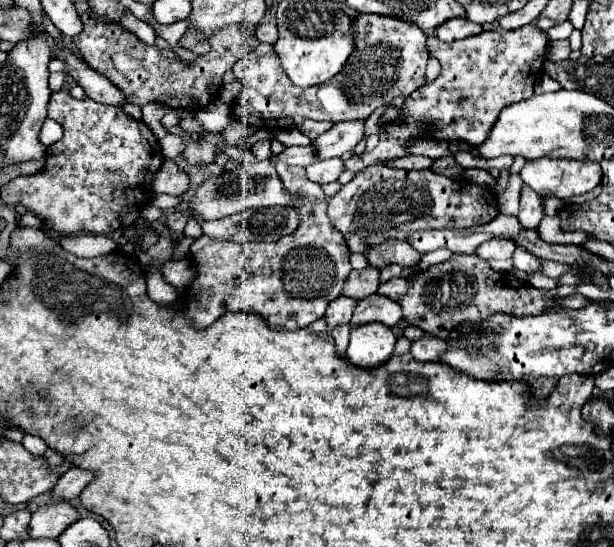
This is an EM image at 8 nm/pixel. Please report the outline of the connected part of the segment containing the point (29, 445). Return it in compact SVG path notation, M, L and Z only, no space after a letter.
M26 434L24 440L22 440L22 446L26 446L26 450L30 450L32 454L44 454L46 452L46 442L40 438L40 436L34 436L34 434Z

